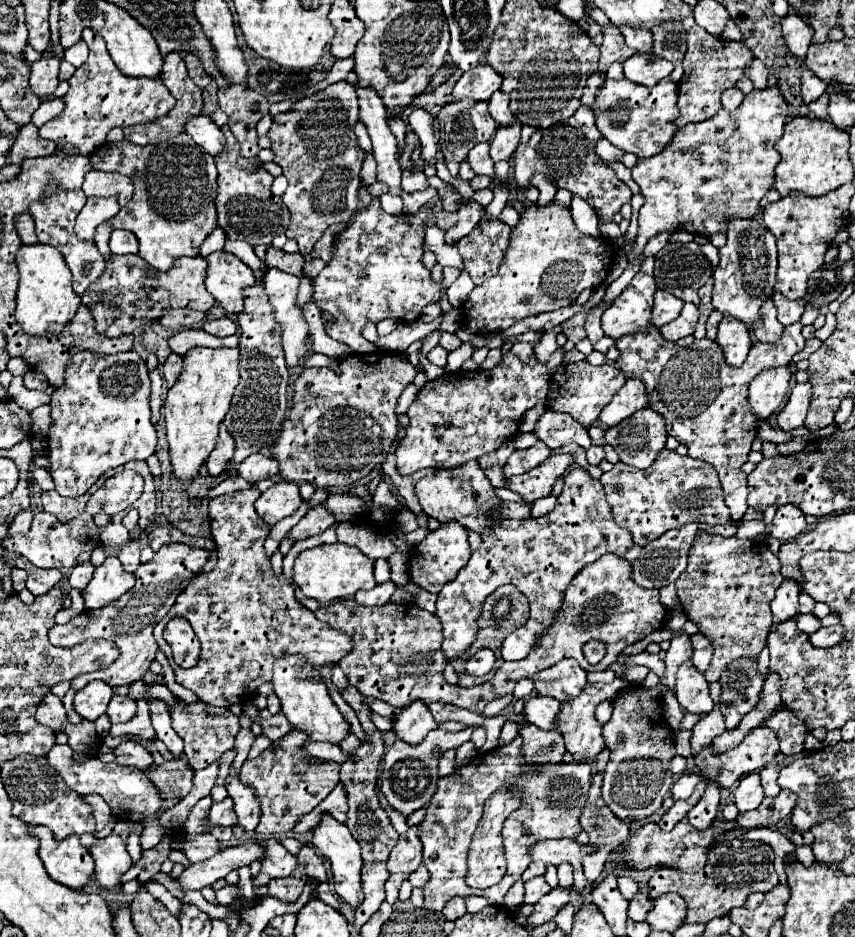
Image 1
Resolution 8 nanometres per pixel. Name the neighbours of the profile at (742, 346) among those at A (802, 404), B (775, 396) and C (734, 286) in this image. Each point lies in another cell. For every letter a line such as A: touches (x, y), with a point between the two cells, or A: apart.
A: apart
B: apart
C: touches (740, 322)

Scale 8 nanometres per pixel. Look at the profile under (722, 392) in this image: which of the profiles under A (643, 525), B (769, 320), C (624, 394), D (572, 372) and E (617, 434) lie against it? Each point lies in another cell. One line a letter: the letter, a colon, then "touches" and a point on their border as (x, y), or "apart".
A: touches (718, 478)
B: touches (771, 341)
C: touches (644, 388)
D: touches (622, 372)
E: touches (662, 416)

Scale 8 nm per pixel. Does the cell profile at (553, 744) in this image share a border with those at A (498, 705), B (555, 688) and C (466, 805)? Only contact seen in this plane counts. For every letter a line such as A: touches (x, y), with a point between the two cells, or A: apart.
A: apart
B: apart
C: touches (533, 763)

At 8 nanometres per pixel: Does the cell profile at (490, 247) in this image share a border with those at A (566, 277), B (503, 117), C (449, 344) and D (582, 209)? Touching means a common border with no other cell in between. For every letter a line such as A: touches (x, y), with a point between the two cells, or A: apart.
A: touches (501, 262)
B: apart
C: apart
D: apart

